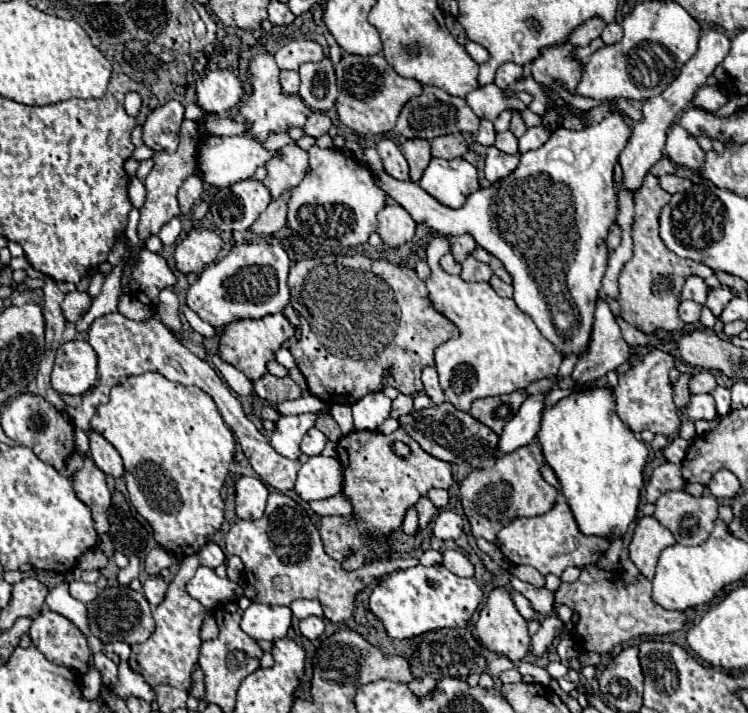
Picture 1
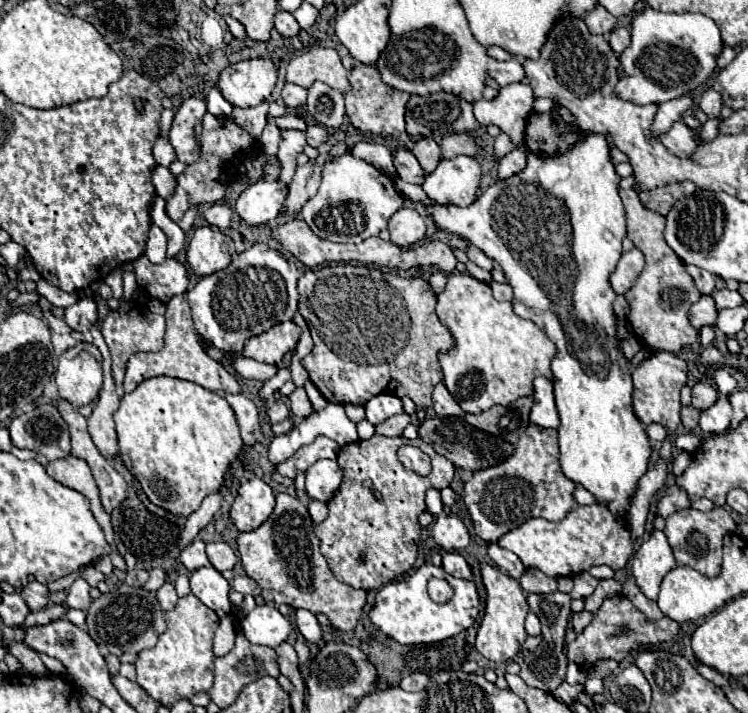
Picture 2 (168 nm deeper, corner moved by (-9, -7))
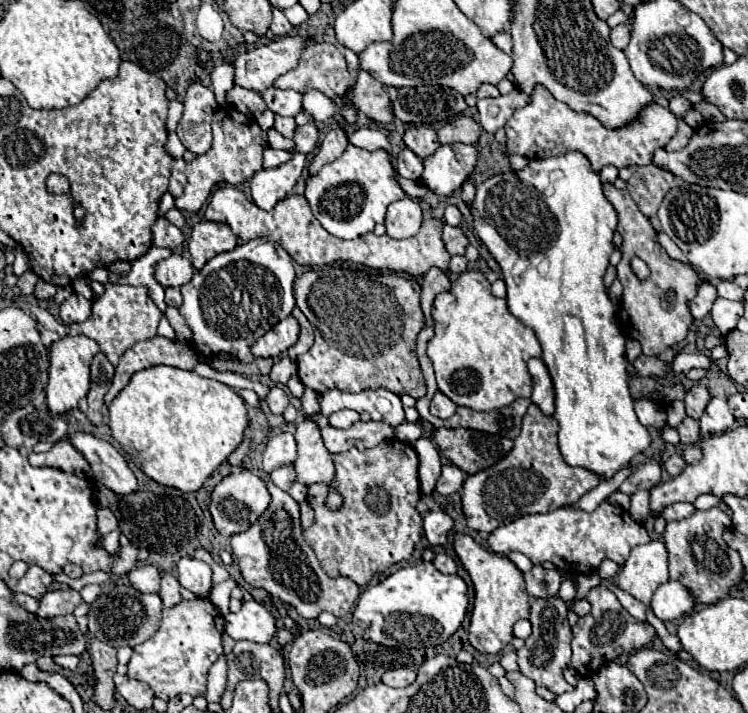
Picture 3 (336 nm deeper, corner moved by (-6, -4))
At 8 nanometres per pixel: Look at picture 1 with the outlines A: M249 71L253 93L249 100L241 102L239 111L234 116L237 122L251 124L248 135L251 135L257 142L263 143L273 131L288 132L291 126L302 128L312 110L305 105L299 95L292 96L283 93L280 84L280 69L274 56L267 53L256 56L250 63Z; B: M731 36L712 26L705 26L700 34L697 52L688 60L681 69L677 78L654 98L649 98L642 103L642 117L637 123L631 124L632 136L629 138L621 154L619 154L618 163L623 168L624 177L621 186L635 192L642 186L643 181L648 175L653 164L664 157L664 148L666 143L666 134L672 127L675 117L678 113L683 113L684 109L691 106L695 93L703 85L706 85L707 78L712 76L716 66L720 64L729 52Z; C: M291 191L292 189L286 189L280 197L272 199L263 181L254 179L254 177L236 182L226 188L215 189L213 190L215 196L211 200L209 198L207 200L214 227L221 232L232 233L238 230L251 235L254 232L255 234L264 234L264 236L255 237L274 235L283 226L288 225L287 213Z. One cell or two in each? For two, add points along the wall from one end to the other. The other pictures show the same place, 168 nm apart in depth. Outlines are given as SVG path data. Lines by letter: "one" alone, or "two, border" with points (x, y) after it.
A: one
B: one
C: two, border (271, 198), (266, 208), (250, 226), (249, 232)

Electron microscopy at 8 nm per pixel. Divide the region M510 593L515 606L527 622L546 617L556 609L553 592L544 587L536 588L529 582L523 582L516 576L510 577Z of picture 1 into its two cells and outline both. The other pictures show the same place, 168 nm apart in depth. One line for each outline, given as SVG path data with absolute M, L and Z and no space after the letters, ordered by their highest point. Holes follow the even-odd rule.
M511 575L510 578L510 590L515 590L525 596L525 598L529 600L529 603L531 603L533 610L536 610L539 617L546 617L554 613L556 606L551 590L544 587L536 588L533 584L523 582L523 580L519 580L516 576Z
M511 590L510 593L519 614L521 614L521 616L523 616L527 622L540 618L538 613L536 613L536 610L533 610L531 603L529 603L529 600L527 600L525 596L521 595L520 592L515 590Z

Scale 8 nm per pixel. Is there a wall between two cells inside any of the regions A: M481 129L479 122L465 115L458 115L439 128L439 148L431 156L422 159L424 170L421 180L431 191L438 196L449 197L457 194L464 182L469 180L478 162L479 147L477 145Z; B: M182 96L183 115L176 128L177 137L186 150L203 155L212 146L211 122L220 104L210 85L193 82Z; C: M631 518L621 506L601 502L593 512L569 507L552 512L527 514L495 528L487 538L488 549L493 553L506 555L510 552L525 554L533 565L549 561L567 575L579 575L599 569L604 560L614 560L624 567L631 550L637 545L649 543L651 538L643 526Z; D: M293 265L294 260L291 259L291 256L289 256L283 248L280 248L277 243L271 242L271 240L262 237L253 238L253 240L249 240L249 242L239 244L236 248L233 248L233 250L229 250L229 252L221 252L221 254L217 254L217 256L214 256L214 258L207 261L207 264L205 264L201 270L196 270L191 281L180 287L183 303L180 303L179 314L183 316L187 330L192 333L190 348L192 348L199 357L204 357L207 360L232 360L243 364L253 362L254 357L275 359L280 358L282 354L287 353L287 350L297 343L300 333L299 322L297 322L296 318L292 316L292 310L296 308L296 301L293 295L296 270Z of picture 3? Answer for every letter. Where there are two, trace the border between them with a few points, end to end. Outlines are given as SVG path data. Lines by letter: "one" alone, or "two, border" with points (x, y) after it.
A: two, border (440, 145), (461, 141), (476, 146)
B: one
C: one
D: two, border (291, 315), (287, 315), (273, 325), (250, 347), (250, 352), (254, 356)

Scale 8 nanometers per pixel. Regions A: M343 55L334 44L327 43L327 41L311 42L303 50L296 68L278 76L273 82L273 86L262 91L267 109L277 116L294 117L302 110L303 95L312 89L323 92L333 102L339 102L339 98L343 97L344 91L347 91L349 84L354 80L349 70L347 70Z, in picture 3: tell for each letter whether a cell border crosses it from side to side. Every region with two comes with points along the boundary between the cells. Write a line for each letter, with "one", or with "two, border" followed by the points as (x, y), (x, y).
A: two, border (272, 86), (295, 89), (302, 95)

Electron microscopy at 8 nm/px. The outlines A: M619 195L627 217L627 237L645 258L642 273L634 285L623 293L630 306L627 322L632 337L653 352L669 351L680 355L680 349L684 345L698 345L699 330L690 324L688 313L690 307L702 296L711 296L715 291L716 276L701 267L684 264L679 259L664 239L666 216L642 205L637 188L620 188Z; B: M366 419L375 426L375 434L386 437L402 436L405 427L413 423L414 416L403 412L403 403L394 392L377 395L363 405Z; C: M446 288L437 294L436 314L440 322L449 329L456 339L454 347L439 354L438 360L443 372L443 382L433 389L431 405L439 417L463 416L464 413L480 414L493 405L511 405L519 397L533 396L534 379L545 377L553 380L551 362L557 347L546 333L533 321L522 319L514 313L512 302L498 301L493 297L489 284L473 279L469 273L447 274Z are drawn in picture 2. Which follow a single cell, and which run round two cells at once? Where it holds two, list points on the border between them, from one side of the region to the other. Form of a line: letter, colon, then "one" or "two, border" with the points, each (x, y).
A: two, border (685, 264), (685, 269), (691, 276), (695, 287), (703, 295)
B: two, border (403, 412), (393, 414), (375, 426)
C: two, border (443, 382), (451, 397), (464, 412)

